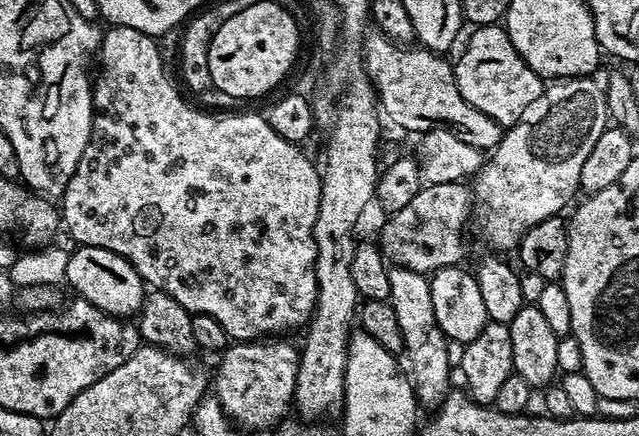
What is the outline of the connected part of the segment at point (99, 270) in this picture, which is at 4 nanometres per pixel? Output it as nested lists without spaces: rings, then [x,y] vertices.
[[[74,247],[69,252],[67,274],[64,279],[74,288],[80,299],[103,310],[108,316],[133,318],[140,313],[147,295],[147,285],[139,273],[119,254],[102,248]]]

